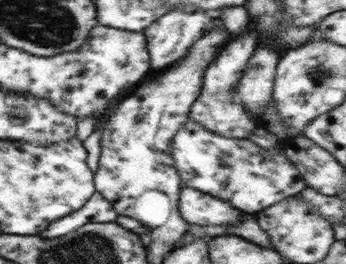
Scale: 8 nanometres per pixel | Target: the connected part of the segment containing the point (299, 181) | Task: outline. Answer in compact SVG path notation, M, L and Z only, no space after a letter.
M190 117L174 134L170 147L183 186L220 197L232 203L232 207L246 213L258 213L264 207L296 196L306 188L306 182L298 168L290 159L284 157L283 151L277 151L278 155L272 155L271 151L260 149L249 139L229 138L208 131L208 128Z

